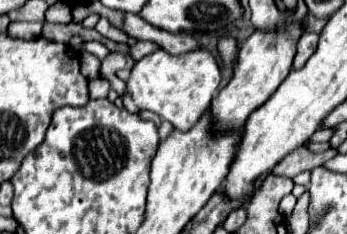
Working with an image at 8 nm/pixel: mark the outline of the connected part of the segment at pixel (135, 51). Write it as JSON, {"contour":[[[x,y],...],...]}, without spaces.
{"contour":[[[139,41],[139,43],[135,43],[135,45],[129,45],[129,57],[131,57],[133,61],[139,61],[141,57],[145,57],[145,55],[153,53],[155,49],[159,49],[155,43],[149,43],[149,41]]]}

